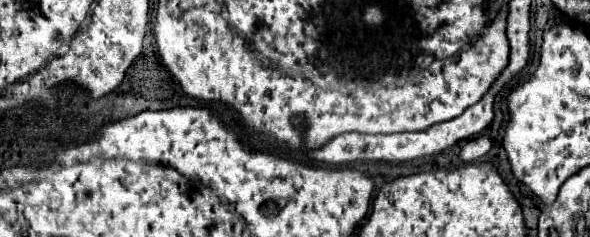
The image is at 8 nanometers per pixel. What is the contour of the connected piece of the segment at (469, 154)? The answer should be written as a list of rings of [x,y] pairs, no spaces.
[[[478,135],[474,139],[470,139],[464,147],[462,147],[462,153],[460,153],[460,159],[464,163],[472,163],[476,159],[480,159],[482,155],[486,155],[492,147],[492,137],[490,135]]]

